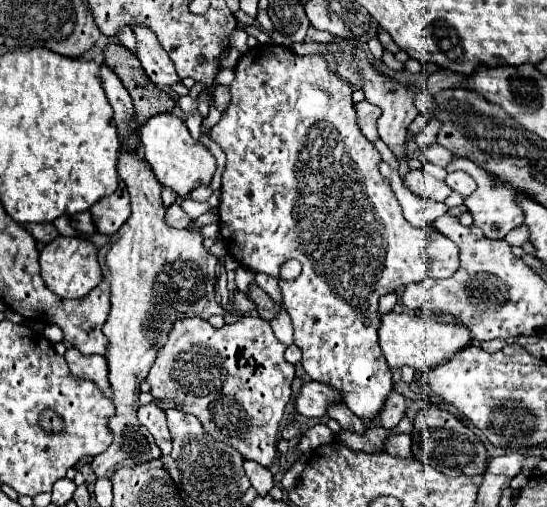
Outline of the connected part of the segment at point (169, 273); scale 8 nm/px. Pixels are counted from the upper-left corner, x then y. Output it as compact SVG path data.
M122 146L118 176L130 192L132 214L98 252L102 274L112 284L112 310L104 324L104 336L108 338L104 358L108 362L110 386L114 392L112 402L116 406L114 416L108 420L114 442L90 464L98 478L110 478L118 472L118 468L160 456L160 448L154 438L136 418L136 410L140 406L140 382L148 376L150 364L156 360L156 352L166 344L166 336L174 320L192 316L208 320L214 316L214 306L220 306L210 296L214 294L216 284L216 256L202 246L200 234L166 226L160 184L142 154L126 152Z

